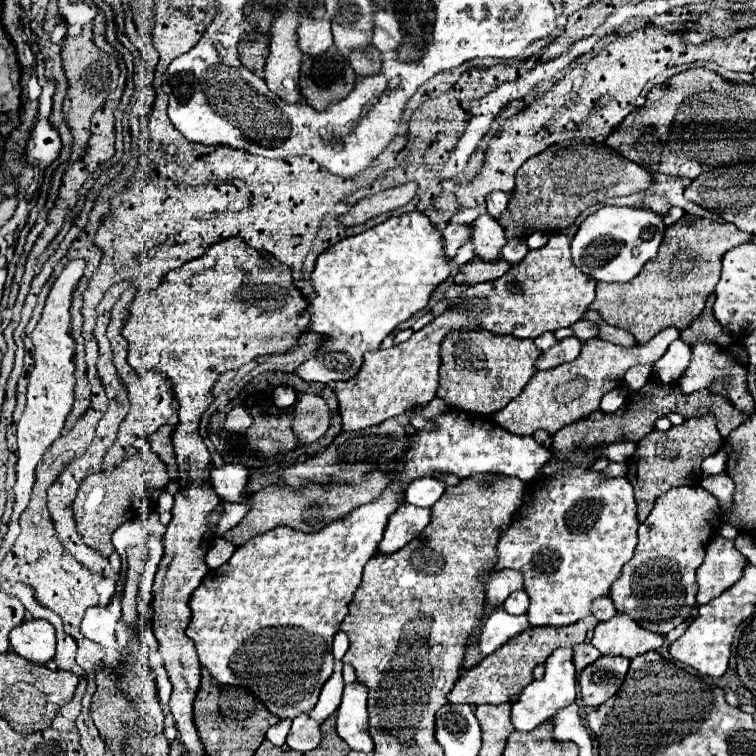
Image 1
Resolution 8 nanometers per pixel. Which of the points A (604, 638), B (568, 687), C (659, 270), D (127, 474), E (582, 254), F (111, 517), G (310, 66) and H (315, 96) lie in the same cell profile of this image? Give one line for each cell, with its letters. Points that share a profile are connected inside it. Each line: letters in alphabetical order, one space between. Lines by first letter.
A
B
C
D F
E
G H

